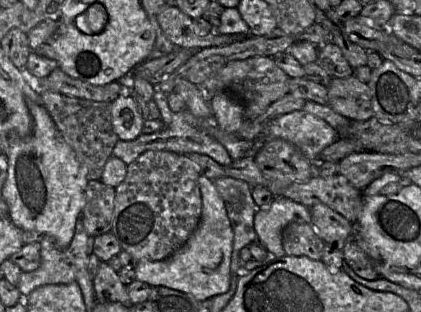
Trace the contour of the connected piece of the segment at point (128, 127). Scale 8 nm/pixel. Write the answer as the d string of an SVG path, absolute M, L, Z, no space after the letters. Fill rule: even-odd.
M127 91L119 95L110 104L110 108L113 130L120 140L131 141L142 134L145 120Z

